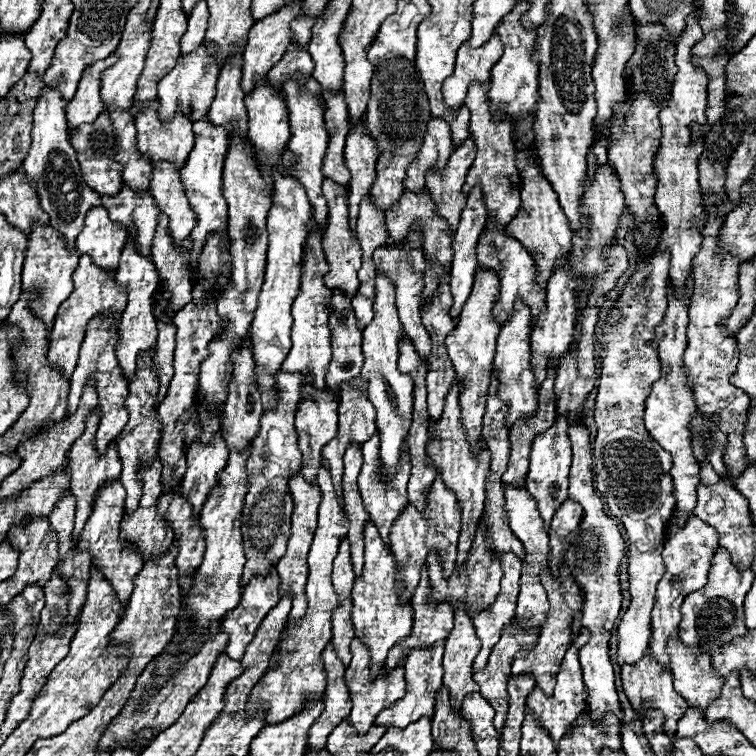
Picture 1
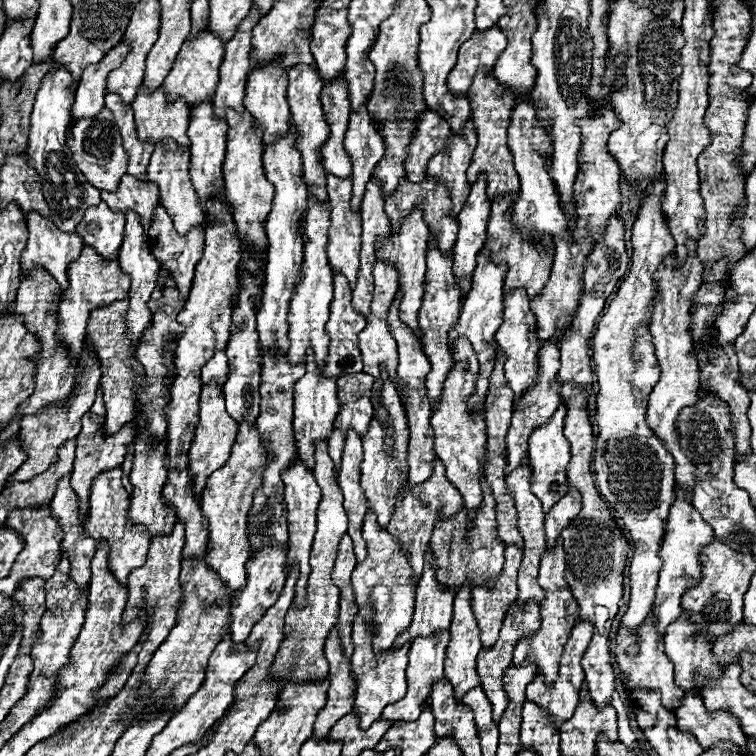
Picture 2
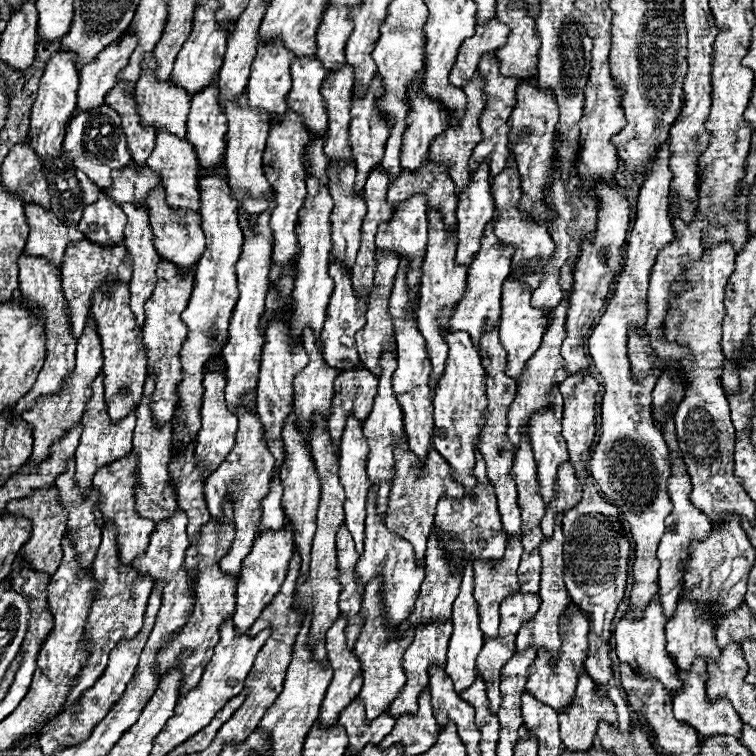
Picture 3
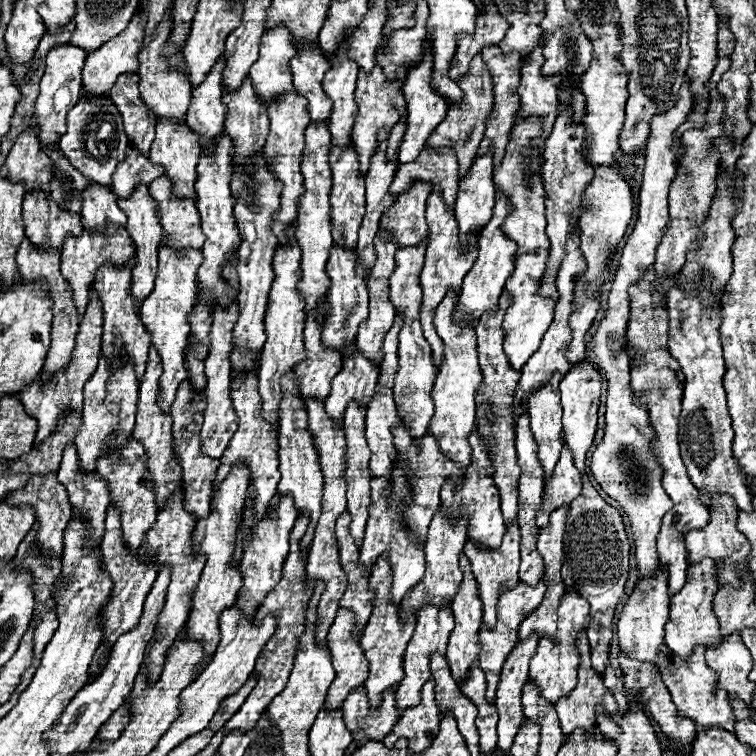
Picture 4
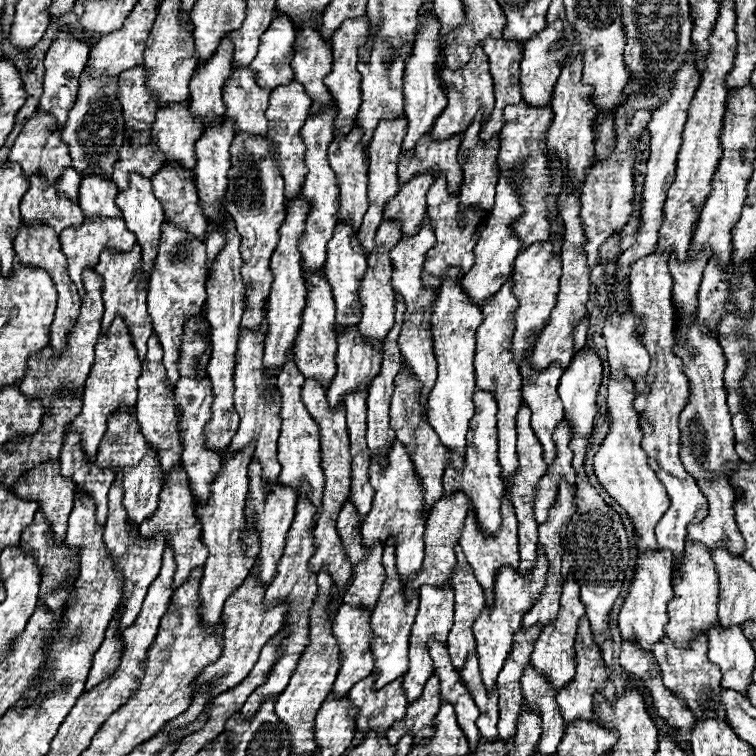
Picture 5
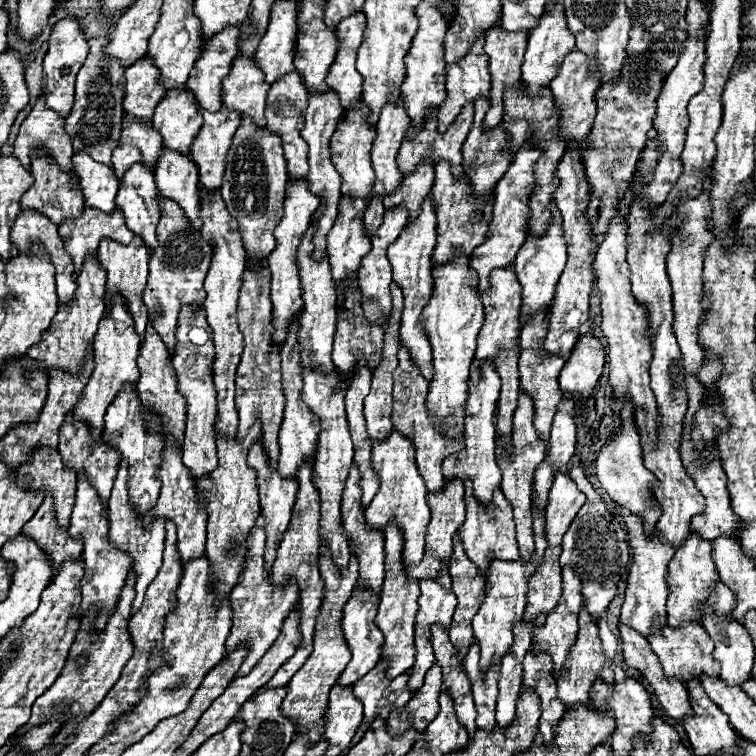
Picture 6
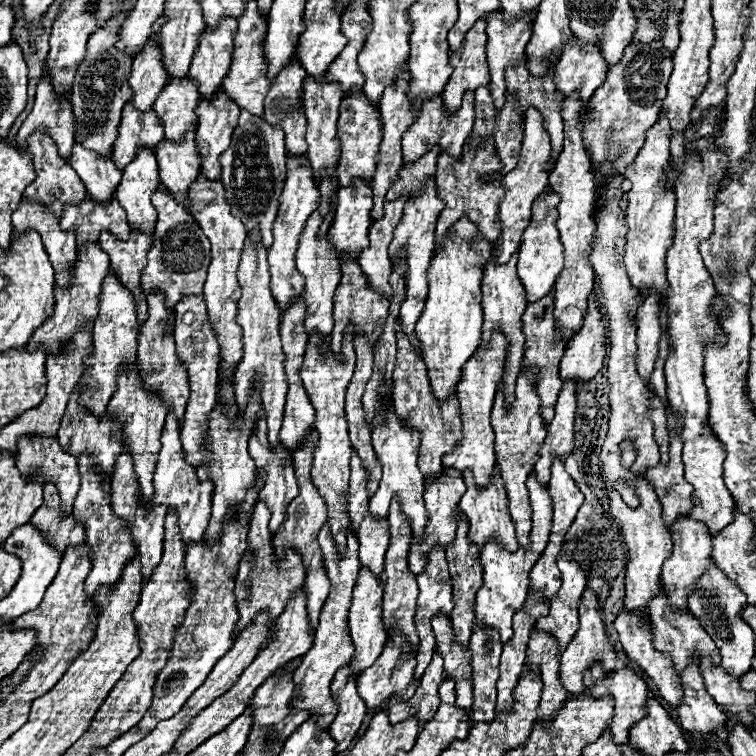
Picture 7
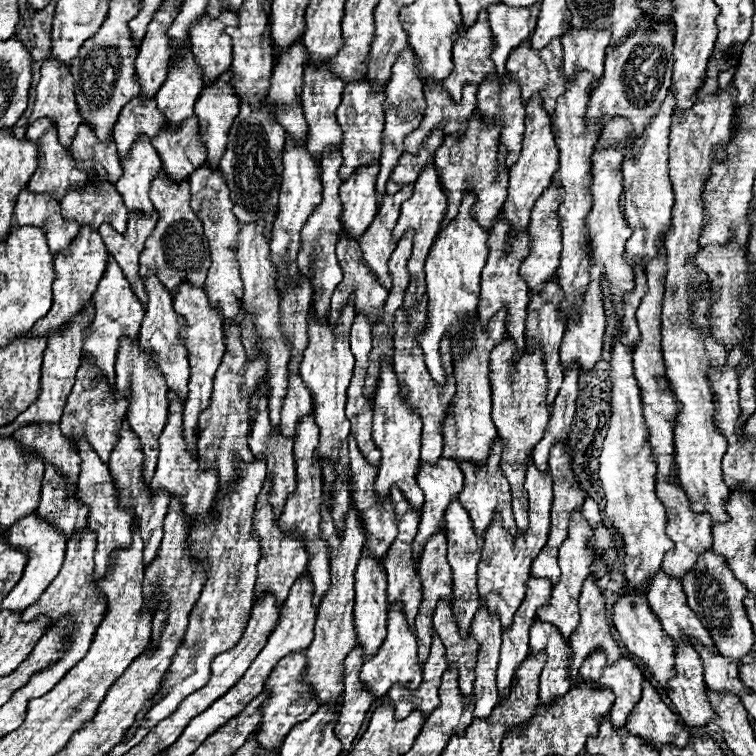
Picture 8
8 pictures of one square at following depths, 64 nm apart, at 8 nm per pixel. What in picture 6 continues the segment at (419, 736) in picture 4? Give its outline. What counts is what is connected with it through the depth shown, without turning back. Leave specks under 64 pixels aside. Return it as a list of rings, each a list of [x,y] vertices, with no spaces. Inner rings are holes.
[[[438,662],[426,672],[424,686],[412,696],[412,700],[402,710],[392,710],[386,724],[388,730],[398,736],[400,732],[406,732],[408,728],[416,728],[422,732],[430,720],[436,718],[438,712],[438,694],[442,688],[442,668]]]

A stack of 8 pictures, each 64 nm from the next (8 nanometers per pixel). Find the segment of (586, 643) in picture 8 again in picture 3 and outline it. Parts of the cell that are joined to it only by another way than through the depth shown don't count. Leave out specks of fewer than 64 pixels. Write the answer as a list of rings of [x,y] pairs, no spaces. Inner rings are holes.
[[[584,668],[570,706],[566,706],[564,712],[558,712],[560,738],[568,750],[588,750],[600,720],[618,726],[614,704],[598,700],[596,692],[598,688]]]

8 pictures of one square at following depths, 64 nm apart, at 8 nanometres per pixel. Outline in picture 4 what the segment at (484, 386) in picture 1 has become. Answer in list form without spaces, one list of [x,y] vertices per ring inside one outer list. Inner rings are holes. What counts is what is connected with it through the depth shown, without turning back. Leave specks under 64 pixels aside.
[[[496,192],[496,206],[494,206],[494,214],[490,218],[490,222],[480,230],[478,236],[478,258],[472,266],[472,270],[464,276],[462,288],[460,290],[460,302],[458,302],[458,310],[454,314],[456,322],[462,322],[462,314],[470,312],[474,320],[480,320],[480,316],[486,310],[496,310],[498,304],[498,296],[500,290],[504,288],[506,280],[512,276],[514,272],[514,258],[518,252],[518,244],[514,240],[510,240],[500,228],[500,224],[504,224],[504,216],[508,216],[512,212],[512,202],[508,202],[508,196],[504,196],[502,192]]]

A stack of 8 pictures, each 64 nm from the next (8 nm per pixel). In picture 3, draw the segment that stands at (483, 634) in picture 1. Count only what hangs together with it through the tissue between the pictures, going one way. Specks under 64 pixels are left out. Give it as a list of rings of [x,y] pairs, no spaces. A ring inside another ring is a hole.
[[[508,536],[506,538],[506,552],[502,556],[502,560],[498,562],[484,562],[484,560],[474,560],[474,598],[478,602],[478,614],[480,614],[480,630],[484,632],[484,636],[492,638],[498,632],[498,622],[500,622],[500,602],[518,592],[518,564],[520,564],[520,556],[522,556],[522,544],[520,544],[520,536]]]

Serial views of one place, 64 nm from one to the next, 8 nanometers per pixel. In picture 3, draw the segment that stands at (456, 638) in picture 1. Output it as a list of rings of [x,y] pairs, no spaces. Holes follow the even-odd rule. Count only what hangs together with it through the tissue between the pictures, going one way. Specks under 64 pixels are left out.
[[[472,564],[464,566],[464,578],[460,586],[460,594],[454,600],[454,612],[452,612],[452,622],[454,622],[454,632],[450,636],[448,644],[448,662],[446,662],[446,674],[454,680],[456,692],[462,692],[476,680],[476,656],[482,650],[484,634],[478,628],[478,604],[474,600],[474,572]]]

